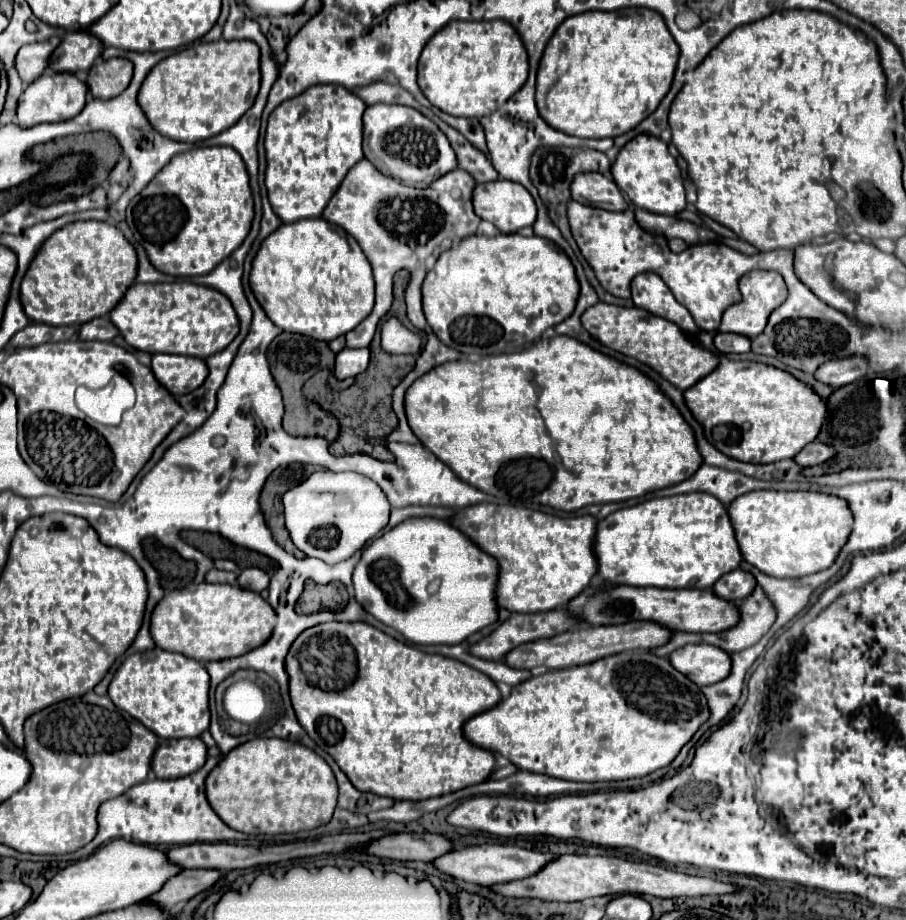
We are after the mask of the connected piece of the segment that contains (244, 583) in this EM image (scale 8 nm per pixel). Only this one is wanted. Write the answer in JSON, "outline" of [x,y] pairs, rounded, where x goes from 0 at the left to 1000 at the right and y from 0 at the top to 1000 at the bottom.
{"outline":[[[270,617],[262,626],[262,635],[277,643],[290,643],[297,637],[297,624],[290,622],[288,617]]]}

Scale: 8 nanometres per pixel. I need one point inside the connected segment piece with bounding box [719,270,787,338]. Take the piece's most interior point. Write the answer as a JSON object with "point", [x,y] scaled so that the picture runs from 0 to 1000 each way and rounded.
{"point":[841,315]}

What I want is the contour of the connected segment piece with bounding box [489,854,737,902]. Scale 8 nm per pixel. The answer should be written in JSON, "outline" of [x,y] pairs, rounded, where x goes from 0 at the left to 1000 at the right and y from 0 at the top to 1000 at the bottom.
{"outline":[[[619,928],[606,939],[602,939],[593,950],[577,957],[564,957],[557,961],[544,961],[540,967],[553,974],[566,976],[595,976],[595,978],[615,978],[615,980],[635,980],[646,976],[657,976],[666,972],[721,972],[727,976],[745,974],[776,974],[776,972],[802,972],[813,965],[798,961],[785,954],[749,950],[732,941],[719,941],[712,937],[694,937],[679,930],[635,930]]]}

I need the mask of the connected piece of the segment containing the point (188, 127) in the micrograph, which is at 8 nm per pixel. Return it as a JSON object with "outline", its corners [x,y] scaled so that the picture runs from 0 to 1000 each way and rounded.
{"outline":[[[275,43],[215,48],[180,63],[167,74],[153,96],[151,113],[158,117],[164,135],[182,150],[220,154],[240,148],[251,141],[253,135],[259,135],[262,126],[279,113],[288,89],[284,61],[286,52]]]}

